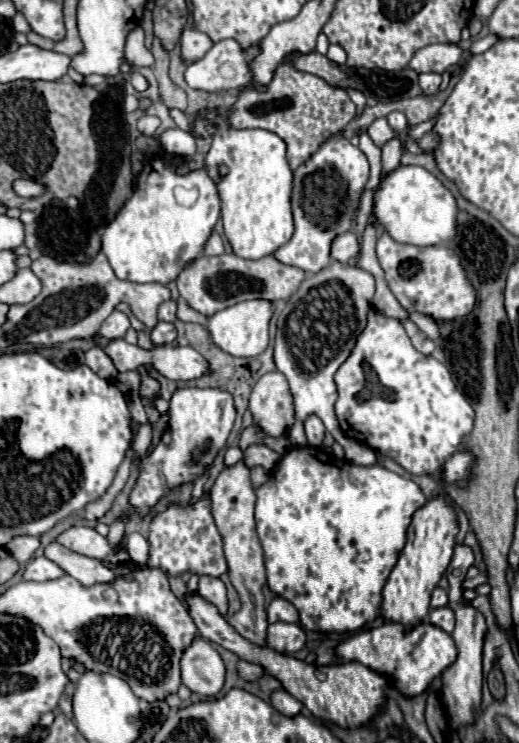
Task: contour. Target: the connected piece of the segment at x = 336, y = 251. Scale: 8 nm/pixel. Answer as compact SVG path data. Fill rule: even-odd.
M344 233L344 235L336 237L332 243L332 257L340 263L348 263L348 261L356 259L358 251L360 251L360 243L358 243L356 233L348 233L348 235ZM346 253L354 253L354 255L346 255Z

